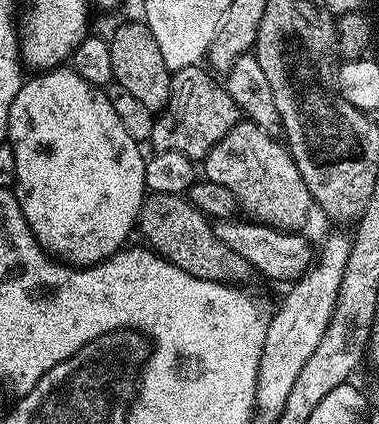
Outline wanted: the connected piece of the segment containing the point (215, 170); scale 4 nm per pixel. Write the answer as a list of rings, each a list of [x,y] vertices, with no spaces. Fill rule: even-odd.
[[[250,120],[238,122],[211,149],[203,167],[204,179],[233,191],[238,205],[262,224],[282,230],[301,230],[309,220],[309,211],[314,211],[313,195],[307,190],[307,182],[303,182],[303,174],[299,174],[299,166],[295,166],[288,147]]]

